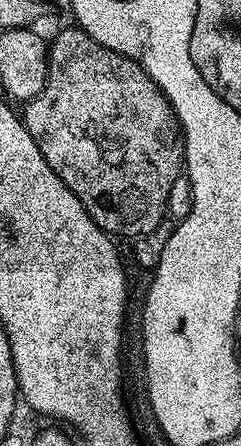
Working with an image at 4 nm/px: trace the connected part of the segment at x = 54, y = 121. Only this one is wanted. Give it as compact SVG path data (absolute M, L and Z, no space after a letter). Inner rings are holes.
M71 27L71 29L60 30L55 35L54 42L52 40L49 42L48 56L50 66L48 67L44 91L40 91L40 95L36 95L31 101L25 102L24 105L24 109L26 109L24 120L28 135L32 135L36 147L40 147L40 155L44 155L48 167L52 167L52 171L56 171L56 175L66 184L68 191L72 191L72 195L76 195L76 199L80 199L80 203L86 208L90 218L102 230L115 238L145 238L158 225L163 224L164 218L167 216L166 204L168 203L169 192L172 190L172 183L175 183L176 179L183 176L184 173L186 146L182 139L182 125L178 121L178 116L174 113L174 108L163 93L158 90L157 83L146 74L141 61L134 61L130 57L125 57L123 53L117 53L100 43L96 43L96 39L92 39L82 29Z

